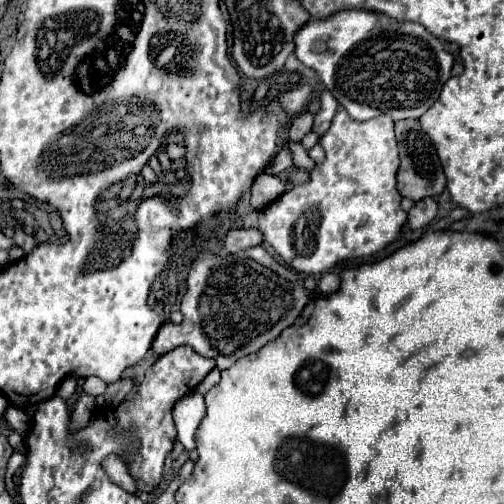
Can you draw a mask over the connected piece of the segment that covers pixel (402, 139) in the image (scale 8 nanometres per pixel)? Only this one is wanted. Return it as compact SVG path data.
M401 120L395 122L395 136L399 142L401 152L401 166L397 172L397 190L401 196L407 196L411 200L421 200L427 196L437 196L445 190L445 174L443 166L439 162L439 156L435 152L435 146L431 144L429 136L421 130L417 120Z

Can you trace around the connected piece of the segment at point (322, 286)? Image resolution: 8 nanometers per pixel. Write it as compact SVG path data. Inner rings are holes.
M333 272L323 274L317 282L317 292L319 294L331 294L331 292L335 292L335 288L339 288L339 276L333 274Z

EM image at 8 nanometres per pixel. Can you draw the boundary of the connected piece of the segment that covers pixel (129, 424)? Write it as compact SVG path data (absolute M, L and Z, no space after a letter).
M179 346L171 352L161 354L155 364L147 370L145 380L139 386L139 392L133 400L123 402L117 406L117 420L123 430L137 430L141 450L137 456L133 456L133 462L129 462L129 472L135 480L143 480L145 484L159 484L163 476L163 464L165 456L173 448L175 440L175 426L171 418L173 404L183 398L185 394L193 392L193 388L215 368L215 362L211 358L203 358L197 352L193 352L187 346Z

